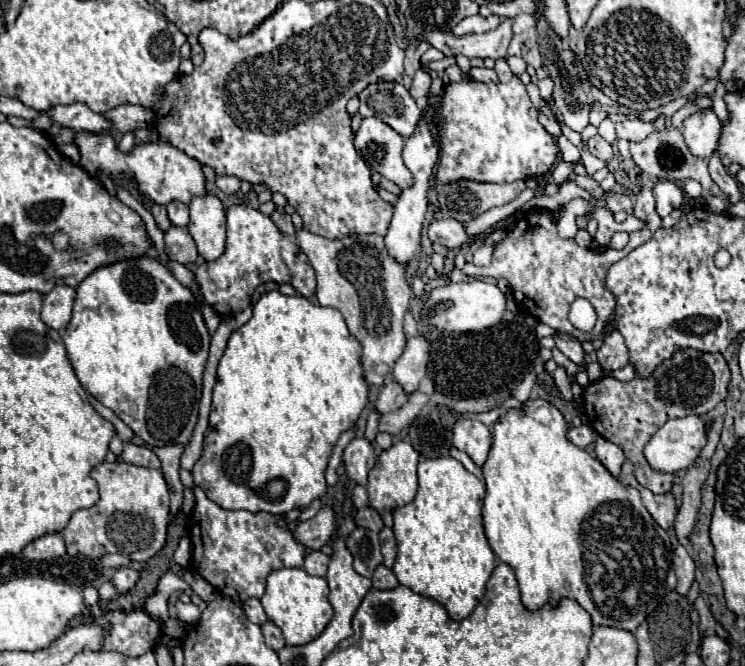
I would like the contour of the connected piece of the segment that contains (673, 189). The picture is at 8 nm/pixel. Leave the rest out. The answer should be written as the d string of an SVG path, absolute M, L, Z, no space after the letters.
M669 180L657 182L657 186L653 188L653 194L655 194L655 200L657 200L657 214L661 218L669 216L683 202L681 188L675 182L669 182Z

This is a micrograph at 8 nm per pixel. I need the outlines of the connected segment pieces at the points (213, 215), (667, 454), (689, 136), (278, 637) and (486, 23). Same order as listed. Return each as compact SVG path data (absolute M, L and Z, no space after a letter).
M207 194L197 196L189 204L191 222L189 234L193 236L199 256L205 260L217 260L225 252L227 236L225 236L225 212L219 198Z
M695 414L667 420L665 426L661 426L645 444L643 454L653 470L675 474L697 460L705 438L707 424L703 424Z
M711 108L695 112L683 122L683 138L693 156L711 158L711 154L717 150L719 134L721 122Z
M267 620L263 626L261 626L261 632L265 636L265 644L271 646L273 650L281 650L285 646L285 640L283 640L283 632L279 630L279 626L275 626L271 620Z
M479 14L469 16L453 28L453 34L457 34L457 36L461 36L461 34L483 34L483 32L489 32L491 28L497 28L499 22L501 22L501 18L495 14L491 14L489 18L483 18Z

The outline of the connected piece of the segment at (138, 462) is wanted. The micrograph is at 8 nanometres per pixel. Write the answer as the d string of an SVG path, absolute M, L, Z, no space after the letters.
M125 444L123 446L121 460L129 462L129 464L135 464L135 466L143 466L143 468L159 468L159 464L161 464L159 458L151 450L135 446L135 444Z

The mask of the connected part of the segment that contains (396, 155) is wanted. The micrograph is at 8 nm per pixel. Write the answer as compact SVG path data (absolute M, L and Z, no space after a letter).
M363 118L355 134L355 150L375 172L395 182L401 190L415 184L401 158L403 138L379 118Z

